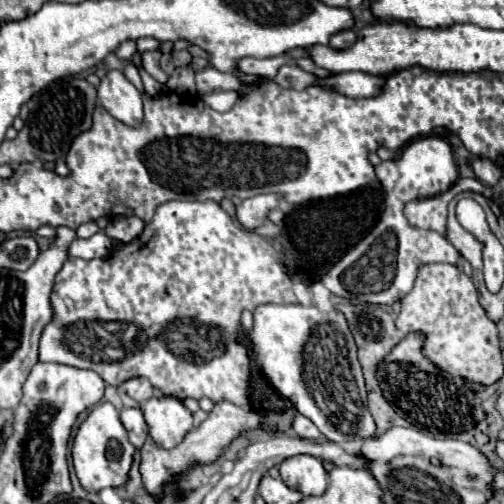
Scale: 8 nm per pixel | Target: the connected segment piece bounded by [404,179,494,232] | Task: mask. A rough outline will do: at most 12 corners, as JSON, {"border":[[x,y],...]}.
{"border":[[460,179],[440,195],[408,203],[414,227],[446,232],[448,203],[462,191],[494,199],[488,185]]}

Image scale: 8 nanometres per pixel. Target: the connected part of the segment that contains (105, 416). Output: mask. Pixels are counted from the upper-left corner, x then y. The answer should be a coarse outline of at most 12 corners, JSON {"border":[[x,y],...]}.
{"border":[[112,403],[80,423],[72,463],[88,493],[128,483],[136,447]]}

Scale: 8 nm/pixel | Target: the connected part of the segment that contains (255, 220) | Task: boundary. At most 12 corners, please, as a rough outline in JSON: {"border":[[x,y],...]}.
{"border":[[256,195],[236,205],[236,223],[254,231],[280,197]]}

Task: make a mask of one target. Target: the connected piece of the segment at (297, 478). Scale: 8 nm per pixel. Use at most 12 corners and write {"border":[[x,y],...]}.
{"border":[[310,455],[288,457],[280,477],[302,495],[322,495],[328,473]]}

